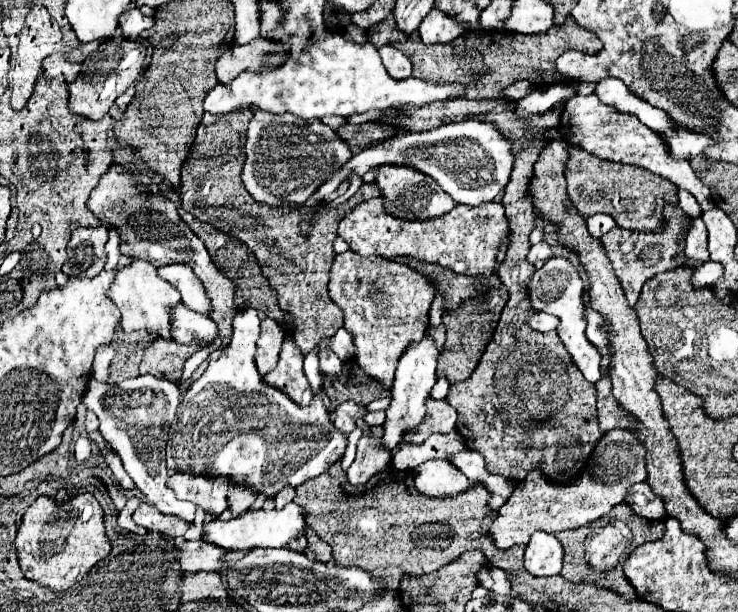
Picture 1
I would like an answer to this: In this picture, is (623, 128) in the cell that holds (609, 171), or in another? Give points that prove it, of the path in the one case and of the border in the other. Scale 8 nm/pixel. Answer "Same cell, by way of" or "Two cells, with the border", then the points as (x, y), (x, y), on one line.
Two cells, with the border (576, 146), (586, 150), (586, 153), (594, 154), (594, 157), (621, 164), (640, 166), (642, 169), (647, 169), (651, 172)

